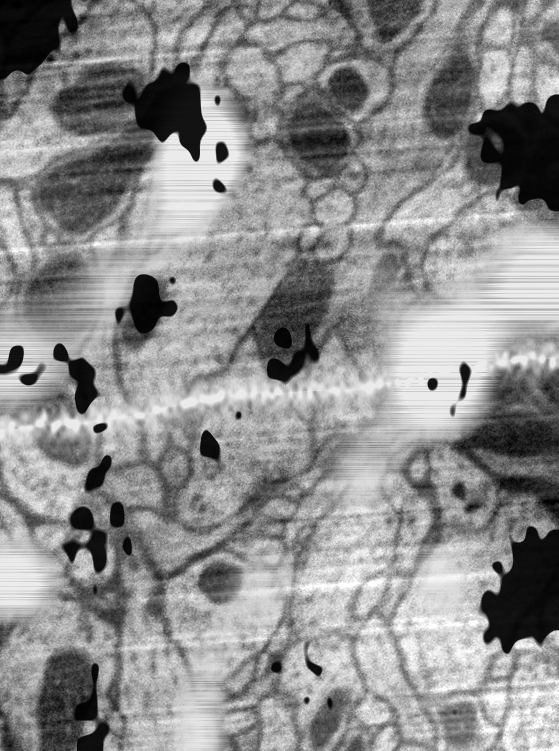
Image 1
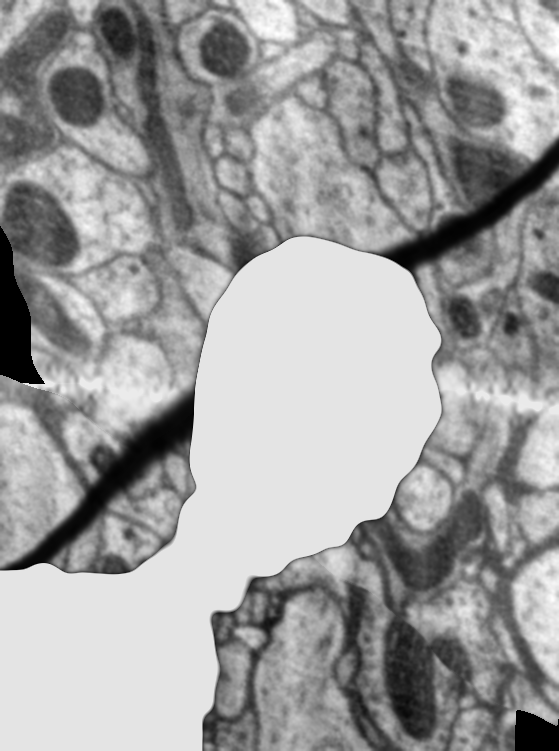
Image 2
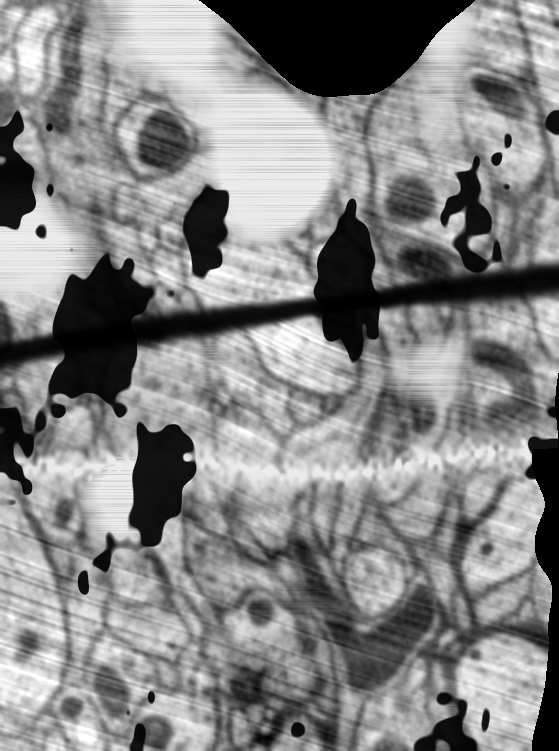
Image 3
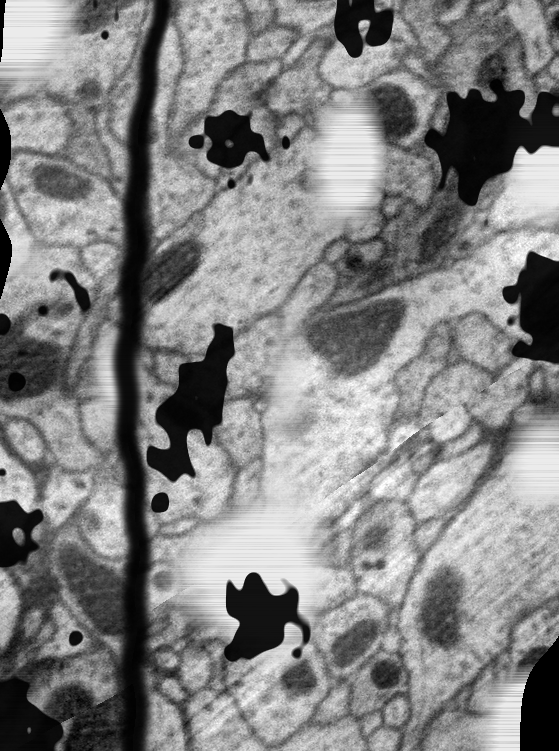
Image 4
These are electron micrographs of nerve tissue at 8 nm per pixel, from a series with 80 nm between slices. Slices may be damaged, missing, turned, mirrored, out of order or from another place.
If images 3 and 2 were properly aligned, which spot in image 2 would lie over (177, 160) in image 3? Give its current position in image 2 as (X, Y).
(239, 70)

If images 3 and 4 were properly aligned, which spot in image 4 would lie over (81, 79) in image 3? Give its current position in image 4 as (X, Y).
(482, 65)

